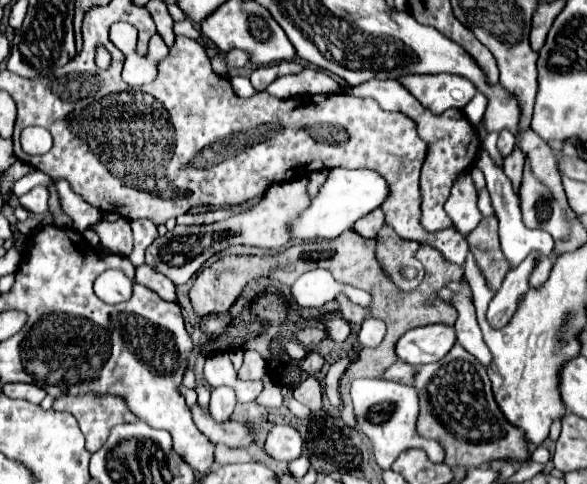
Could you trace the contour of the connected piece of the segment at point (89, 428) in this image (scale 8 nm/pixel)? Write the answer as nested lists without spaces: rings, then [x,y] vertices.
[[[65,394],[53,402],[53,410],[63,410],[77,418],[81,432],[85,434],[85,446],[89,452],[95,452],[101,448],[101,444],[105,444],[113,426],[137,422],[137,418],[127,410],[125,402],[109,394]]]

